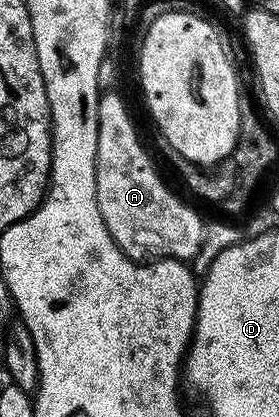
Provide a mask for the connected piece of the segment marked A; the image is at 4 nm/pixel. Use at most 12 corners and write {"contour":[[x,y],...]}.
{"contour":[[117,90],[97,107],[99,214],[132,260],[192,261],[203,221]]}

